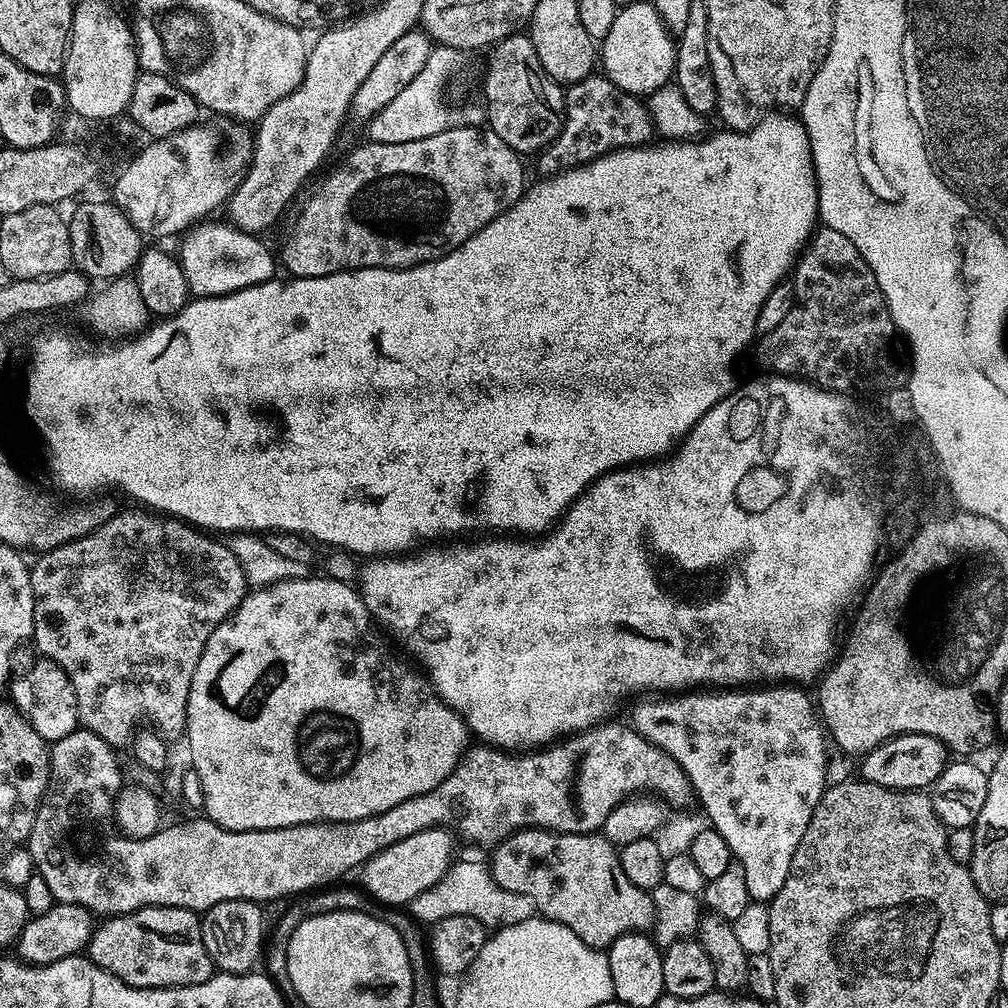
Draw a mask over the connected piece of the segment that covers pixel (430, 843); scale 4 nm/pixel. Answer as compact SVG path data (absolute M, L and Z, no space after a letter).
M437 826L422 830L418 834L410 834L394 842L394 846L386 846L363 865L363 891L384 906L411 905L412 900L418 898L418 894L437 884L448 872L448 867L454 863L452 851L456 844L452 841L452 836L449 829Z

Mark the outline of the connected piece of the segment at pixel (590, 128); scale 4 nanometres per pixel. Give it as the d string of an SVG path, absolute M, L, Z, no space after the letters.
M603 74L584 76L577 84L567 85L564 93L564 122L556 139L543 149L544 161L539 175L551 178L567 168L578 168L620 148L639 148L653 138L652 122L646 122L647 103L641 97L624 92Z

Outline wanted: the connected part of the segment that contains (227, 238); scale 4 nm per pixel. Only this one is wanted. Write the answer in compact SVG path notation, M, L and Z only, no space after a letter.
M216 218L197 222L188 228L179 240L178 259L186 274L189 293L193 297L225 296L255 284L265 284L277 275L278 260L273 249L271 252L260 241L263 239L259 235L243 232L231 222L219 224Z

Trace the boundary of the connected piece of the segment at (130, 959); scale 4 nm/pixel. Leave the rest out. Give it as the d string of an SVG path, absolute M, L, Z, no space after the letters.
M139 908L133 912L123 912L120 916L109 916L97 923L88 940L86 955L102 970L114 974L122 982L135 988L177 988L194 986L206 982L214 975L214 965L206 944L202 942L201 917L189 908Z

